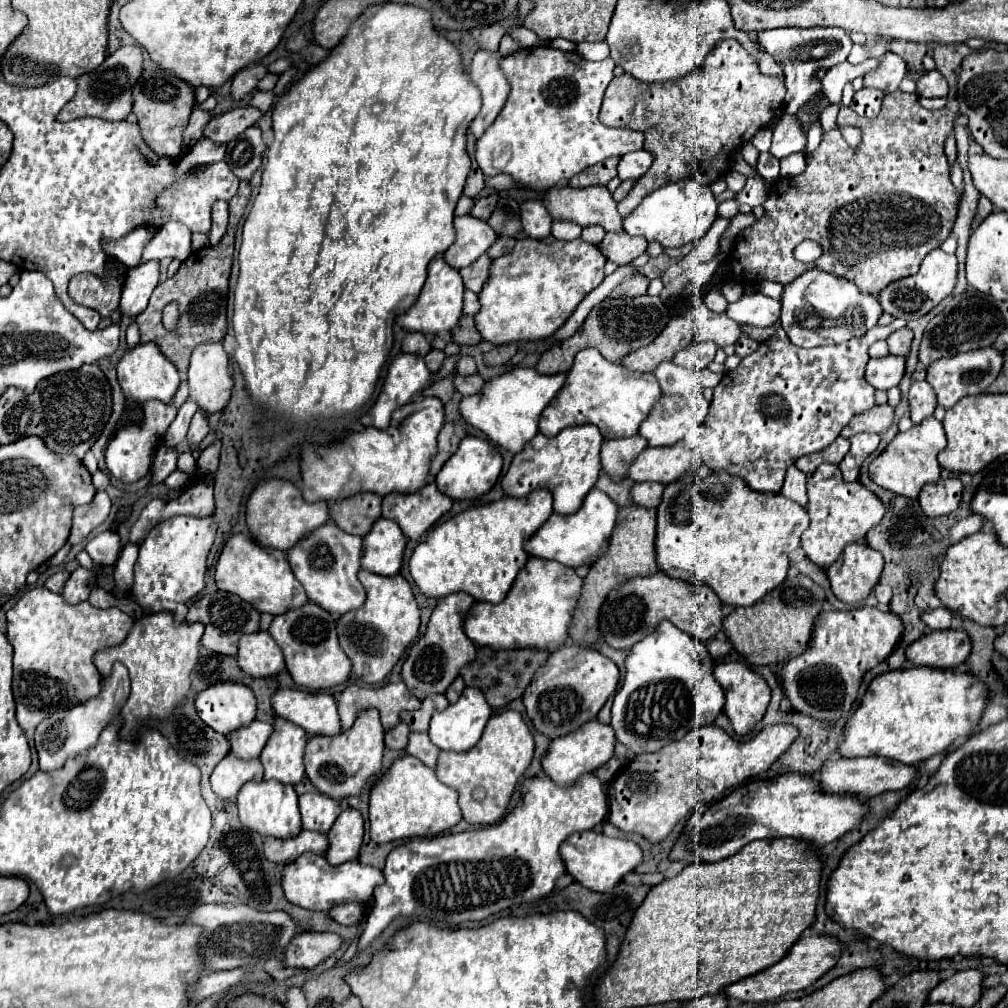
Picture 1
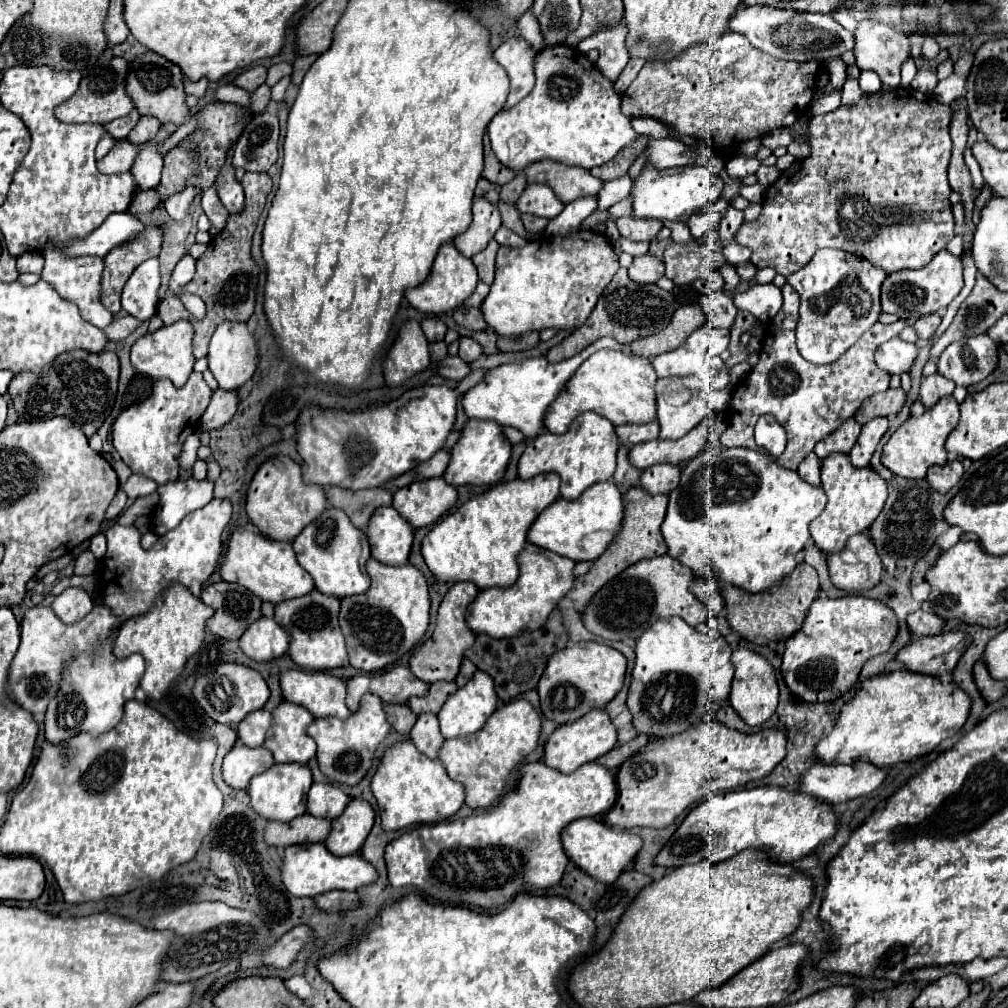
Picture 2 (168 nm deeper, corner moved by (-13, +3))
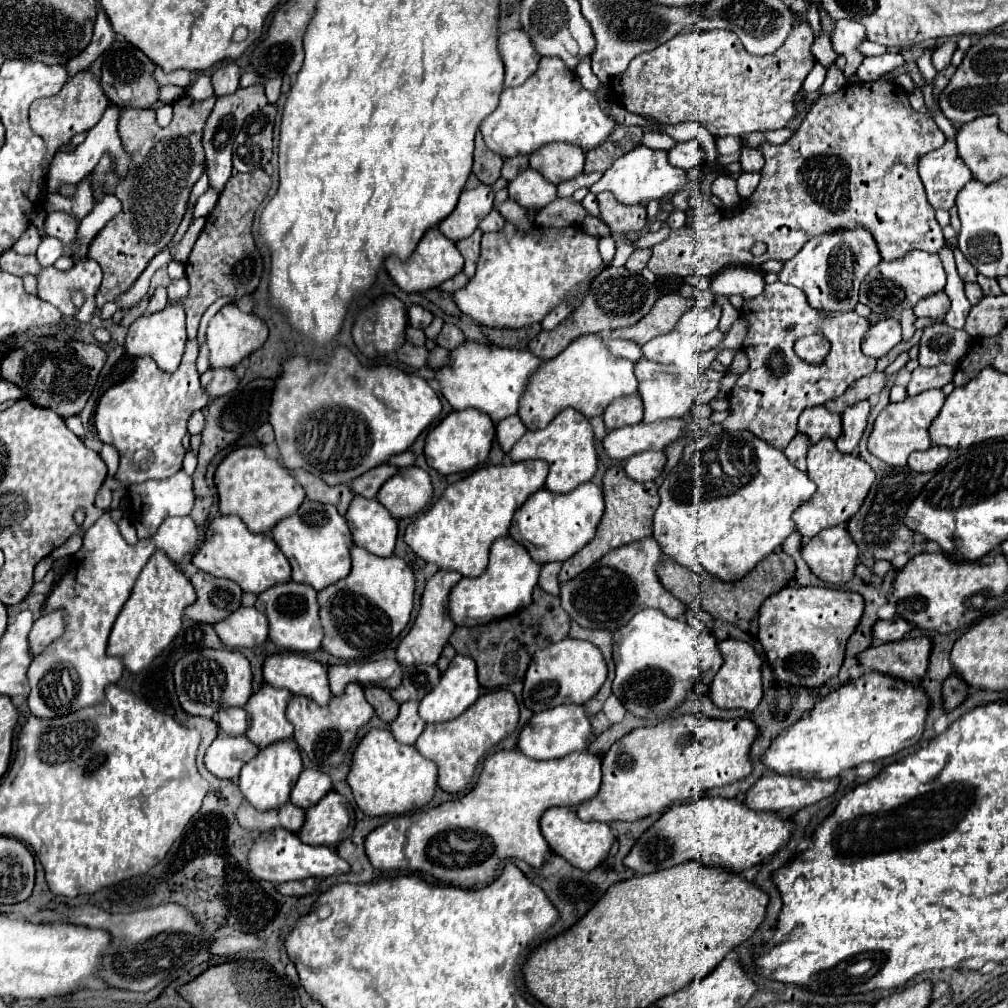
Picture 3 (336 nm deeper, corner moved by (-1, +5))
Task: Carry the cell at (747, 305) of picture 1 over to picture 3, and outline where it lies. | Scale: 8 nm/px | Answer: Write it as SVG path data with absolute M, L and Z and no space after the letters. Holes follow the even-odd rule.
M726 267L722 275L716 275L710 281L710 289L716 295L742 295L744 299L752 299L764 291L764 275L754 267Z

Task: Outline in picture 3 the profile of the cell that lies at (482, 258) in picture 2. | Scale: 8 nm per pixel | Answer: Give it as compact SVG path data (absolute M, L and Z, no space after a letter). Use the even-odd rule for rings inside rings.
M476 229L470 237L460 239L456 243L458 251L462 253L462 257L466 261L464 263L464 275L468 275L468 277L472 277L476 271L476 261L478 261L478 253L480 253L480 237L482 237L482 231Z

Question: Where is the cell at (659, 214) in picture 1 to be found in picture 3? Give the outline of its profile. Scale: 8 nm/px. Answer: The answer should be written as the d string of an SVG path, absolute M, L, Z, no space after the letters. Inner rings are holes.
M638 145L632 151L624 153L620 159L616 159L612 167L602 175L602 179L590 187L590 191L592 193L612 191L620 203L632 205L632 203L648 203L650 199L662 199L668 193L678 193L686 187L686 183L688 183L686 171L672 167L668 163L668 151L654 151L644 145Z

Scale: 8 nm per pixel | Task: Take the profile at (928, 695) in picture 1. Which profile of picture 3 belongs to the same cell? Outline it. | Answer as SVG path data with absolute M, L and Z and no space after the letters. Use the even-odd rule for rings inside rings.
M866 671L858 679L844 683L842 687L824 695L800 721L792 727L784 729L764 751L762 763L780 775L792 777L816 777L816 779L832 779L846 769L852 769L864 761L876 761L894 755L906 747L912 747L922 737L924 721L928 713L928 697L920 687L902 683L890 675L882 675L876 671Z

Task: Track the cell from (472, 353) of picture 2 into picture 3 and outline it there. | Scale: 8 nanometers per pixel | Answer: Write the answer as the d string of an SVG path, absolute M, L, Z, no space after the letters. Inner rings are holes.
M444 323L440 333L438 333L438 337L436 337L436 343L440 347L444 347L444 349L450 349L450 347L454 349L462 341L464 341L464 333L456 325L452 325L452 323Z

